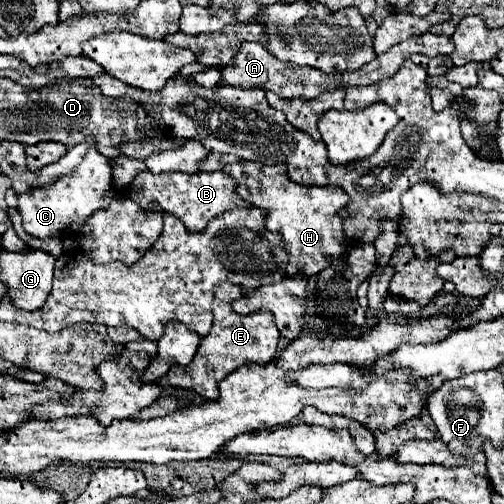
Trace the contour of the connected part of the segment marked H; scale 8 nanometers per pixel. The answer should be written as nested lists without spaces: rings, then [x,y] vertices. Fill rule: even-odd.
[[[237,161],[223,167],[223,171],[237,181],[235,193],[265,211],[265,227],[281,235],[283,247],[289,253],[285,271],[289,275],[317,275],[329,261],[325,257],[339,257],[345,251],[345,233],[341,229],[339,209],[347,205],[347,193],[341,187],[307,187],[287,179],[287,165],[265,165],[257,161]]]

